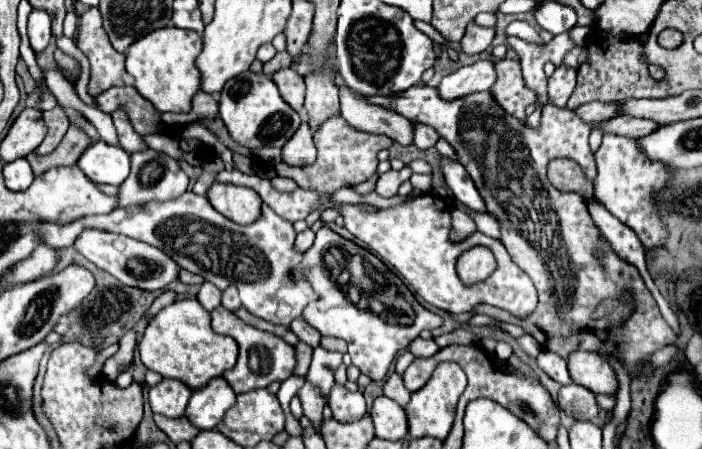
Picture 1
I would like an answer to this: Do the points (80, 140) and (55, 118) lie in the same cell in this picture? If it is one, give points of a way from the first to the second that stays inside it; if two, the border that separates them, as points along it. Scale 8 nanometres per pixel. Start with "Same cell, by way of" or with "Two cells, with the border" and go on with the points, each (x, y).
Two cells, with the border (34, 152), (36, 155), (44, 156), (54, 151), (64, 138), (64, 135), (66, 135), (71, 124)

